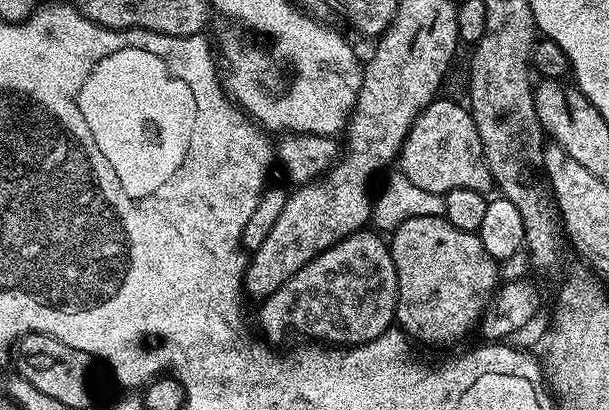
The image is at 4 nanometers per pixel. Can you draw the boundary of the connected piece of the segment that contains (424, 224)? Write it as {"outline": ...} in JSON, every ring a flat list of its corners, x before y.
{"outline":[[442,216,413,217,401,222,389,236,391,257,397,270,399,305,395,311,398,327,412,341,423,344,451,344,459,340,470,328,478,325,482,315,497,291,501,272,497,261,481,246,481,238,473,232,457,230]]}

